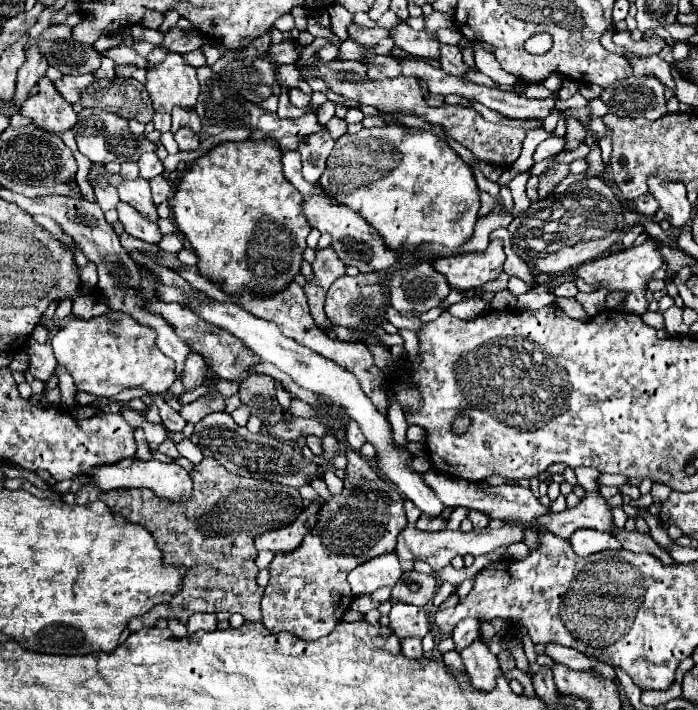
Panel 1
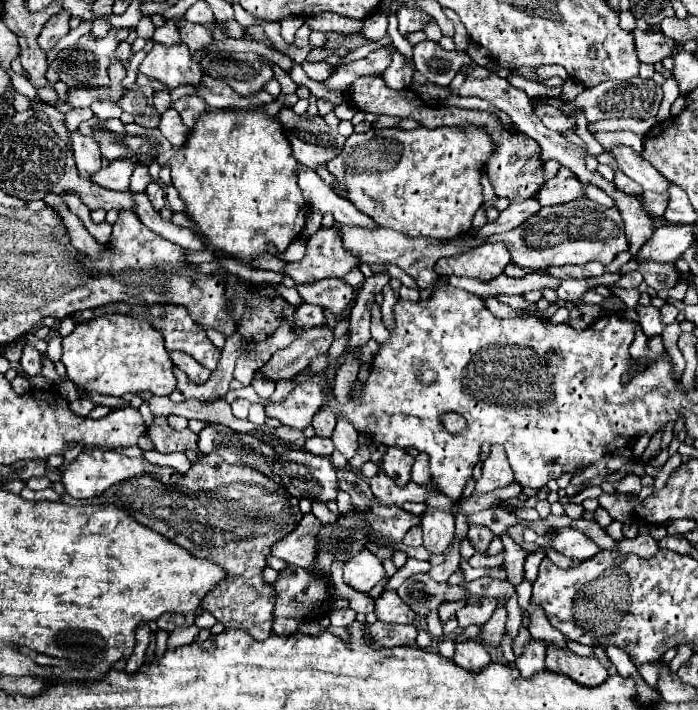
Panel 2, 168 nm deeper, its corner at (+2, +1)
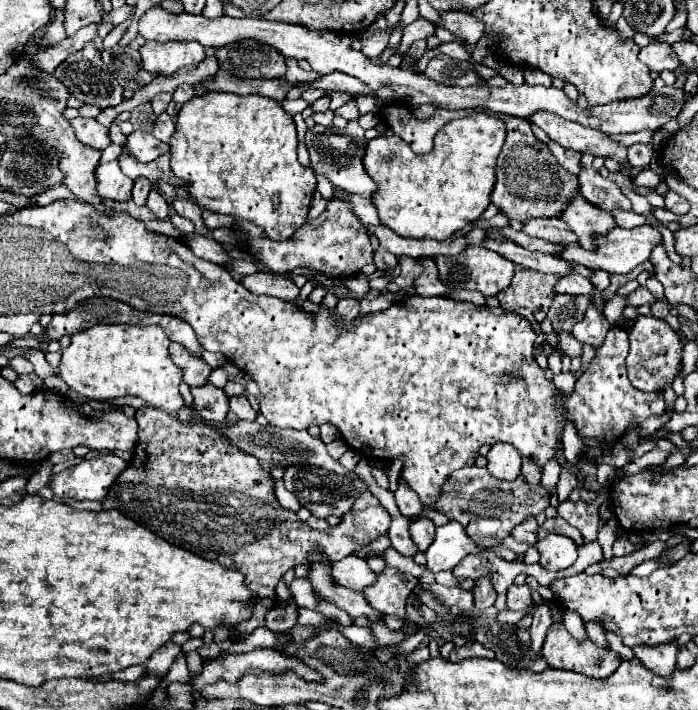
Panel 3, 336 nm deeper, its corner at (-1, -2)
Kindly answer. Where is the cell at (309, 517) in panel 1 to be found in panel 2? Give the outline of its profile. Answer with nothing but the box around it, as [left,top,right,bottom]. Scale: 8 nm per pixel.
[272,513,332,587]

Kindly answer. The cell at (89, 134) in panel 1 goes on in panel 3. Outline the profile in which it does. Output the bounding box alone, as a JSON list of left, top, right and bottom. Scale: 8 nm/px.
[125,130,169,162]

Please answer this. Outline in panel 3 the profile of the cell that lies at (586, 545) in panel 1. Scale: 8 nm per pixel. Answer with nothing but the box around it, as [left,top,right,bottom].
[537,534,577,570]

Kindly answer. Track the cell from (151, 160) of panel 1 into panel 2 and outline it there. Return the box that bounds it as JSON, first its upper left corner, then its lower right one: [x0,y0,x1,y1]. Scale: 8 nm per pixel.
[130,165,152,193]

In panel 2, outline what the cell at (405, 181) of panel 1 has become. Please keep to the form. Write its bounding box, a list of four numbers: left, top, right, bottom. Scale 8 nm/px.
[328,127,492,239]

